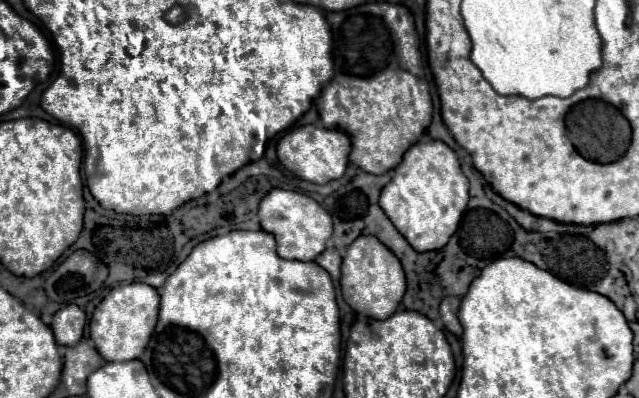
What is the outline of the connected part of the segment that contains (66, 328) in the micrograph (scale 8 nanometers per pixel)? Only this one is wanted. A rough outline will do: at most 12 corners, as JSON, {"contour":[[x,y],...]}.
{"contour":[[61,308],[51,322],[57,344],[75,346],[83,336],[85,312]]}

